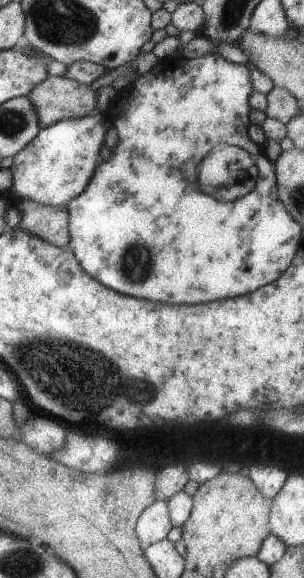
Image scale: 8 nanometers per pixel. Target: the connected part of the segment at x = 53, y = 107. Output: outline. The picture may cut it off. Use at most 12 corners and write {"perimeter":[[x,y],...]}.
{"perimeter":[[49,76],[28,93],[46,128],[97,109],[96,91]]}

